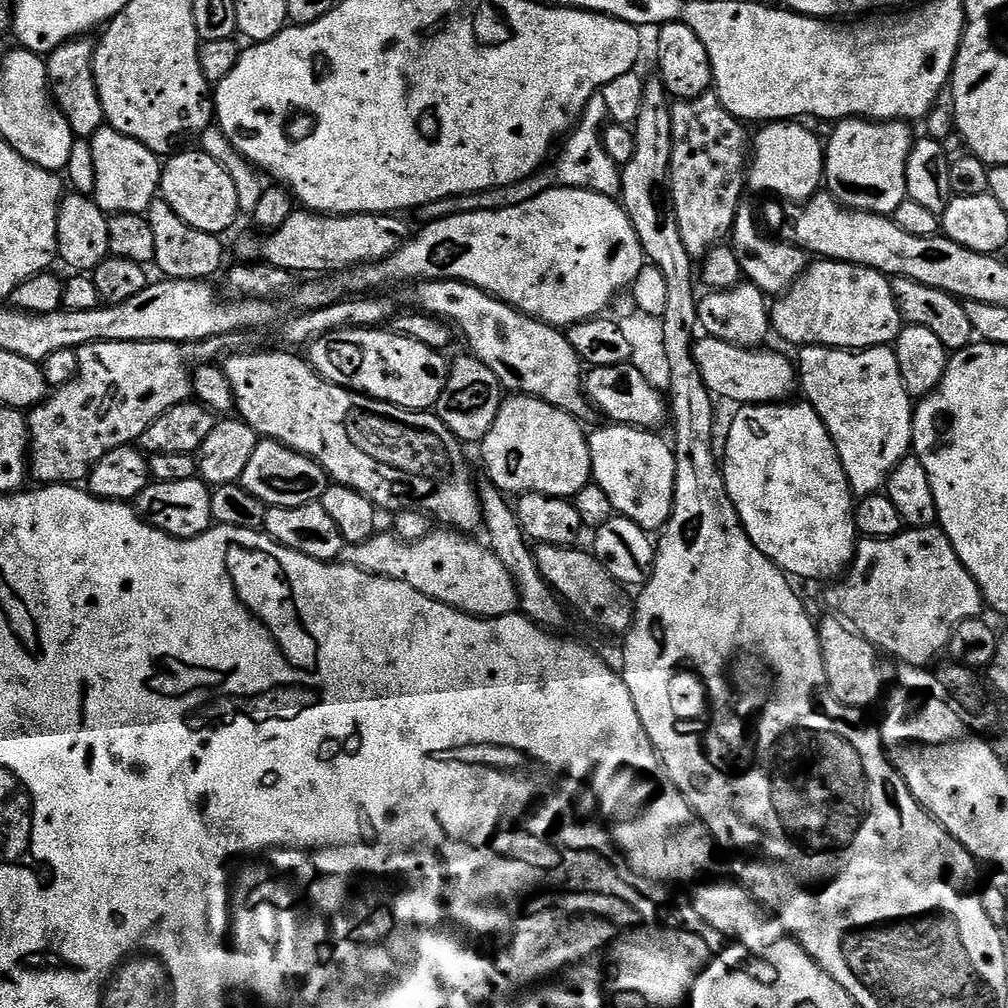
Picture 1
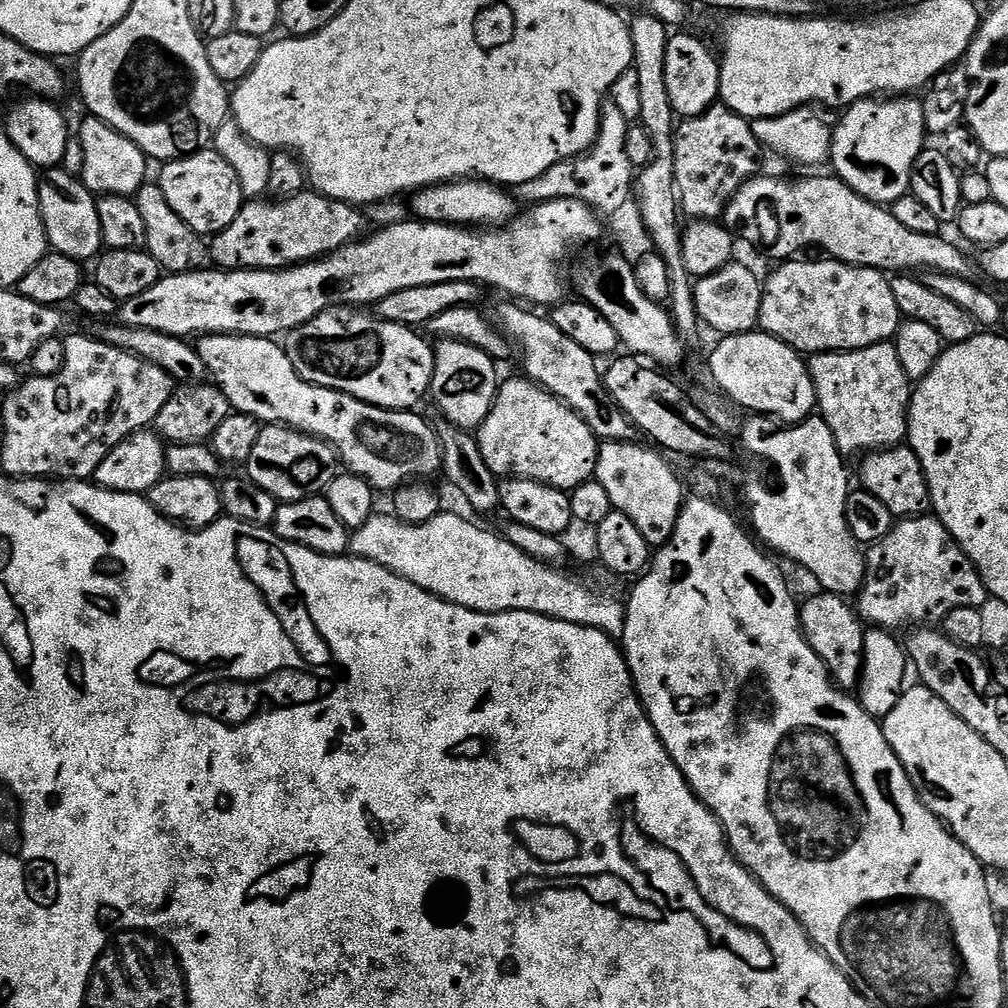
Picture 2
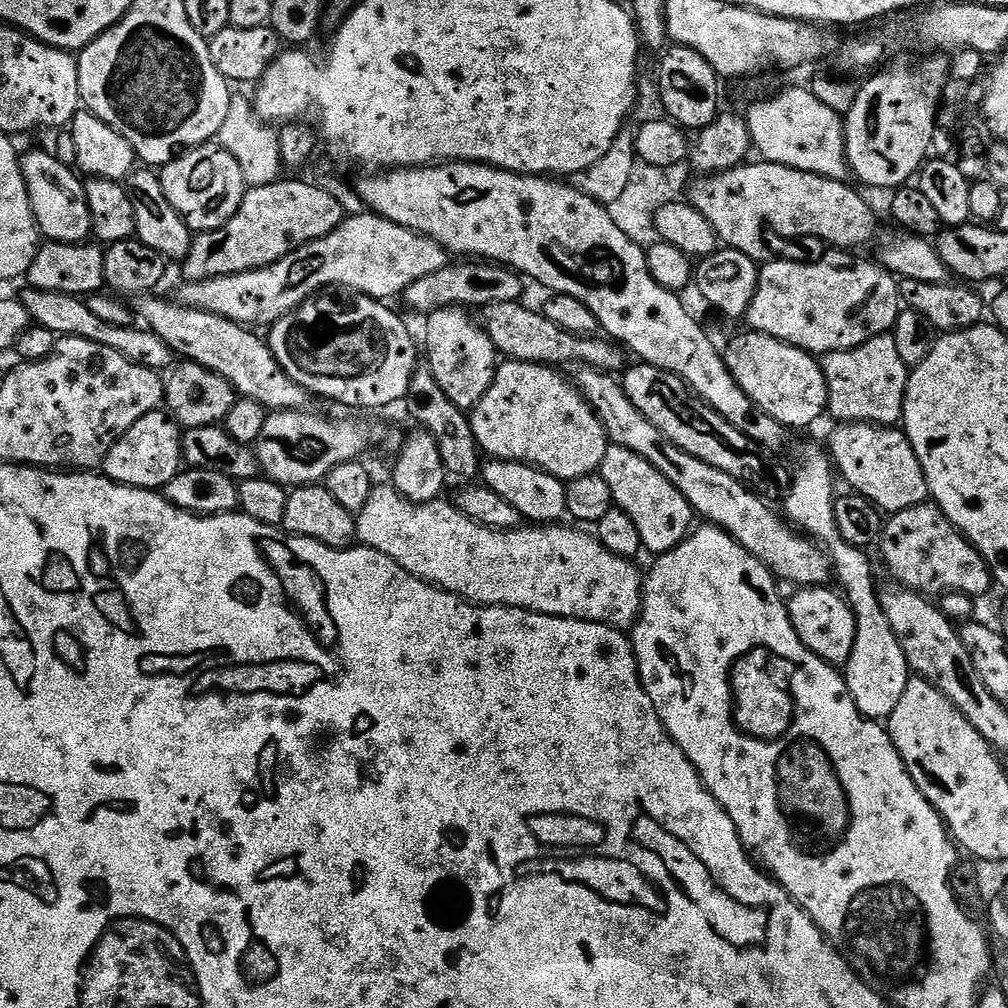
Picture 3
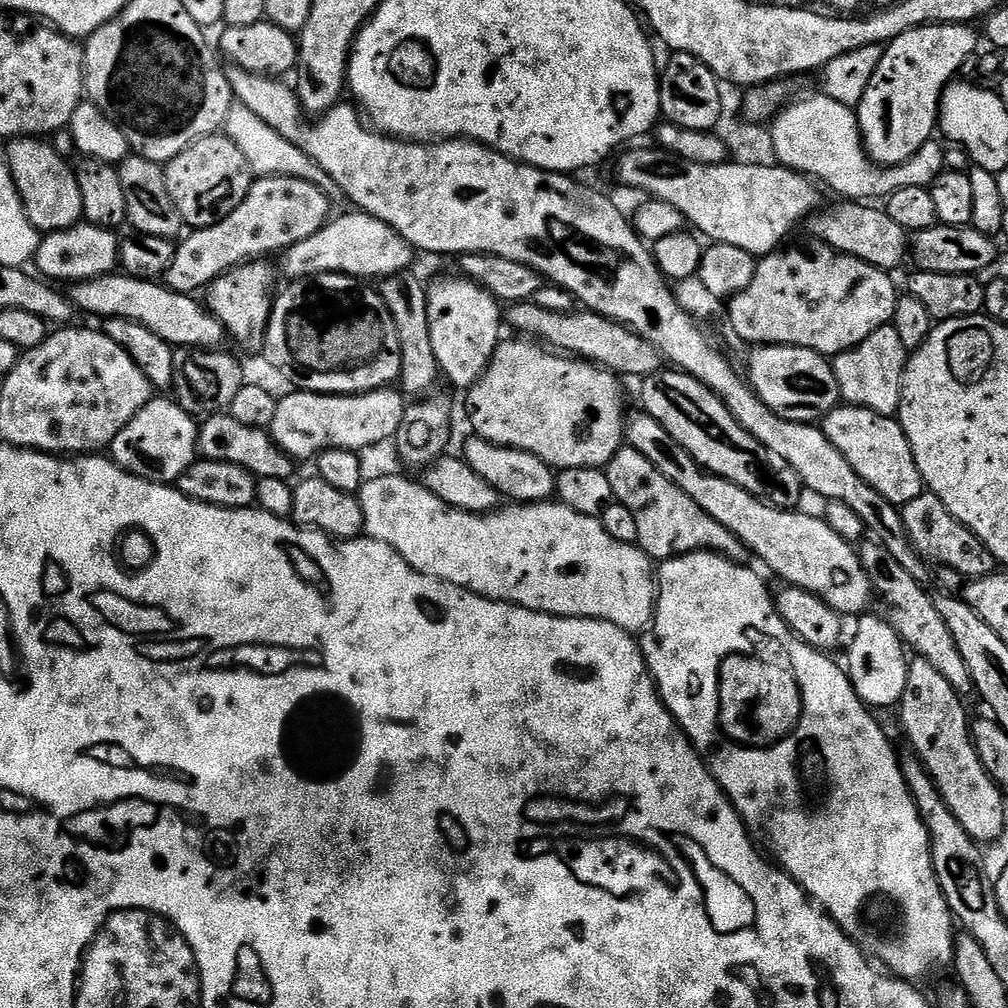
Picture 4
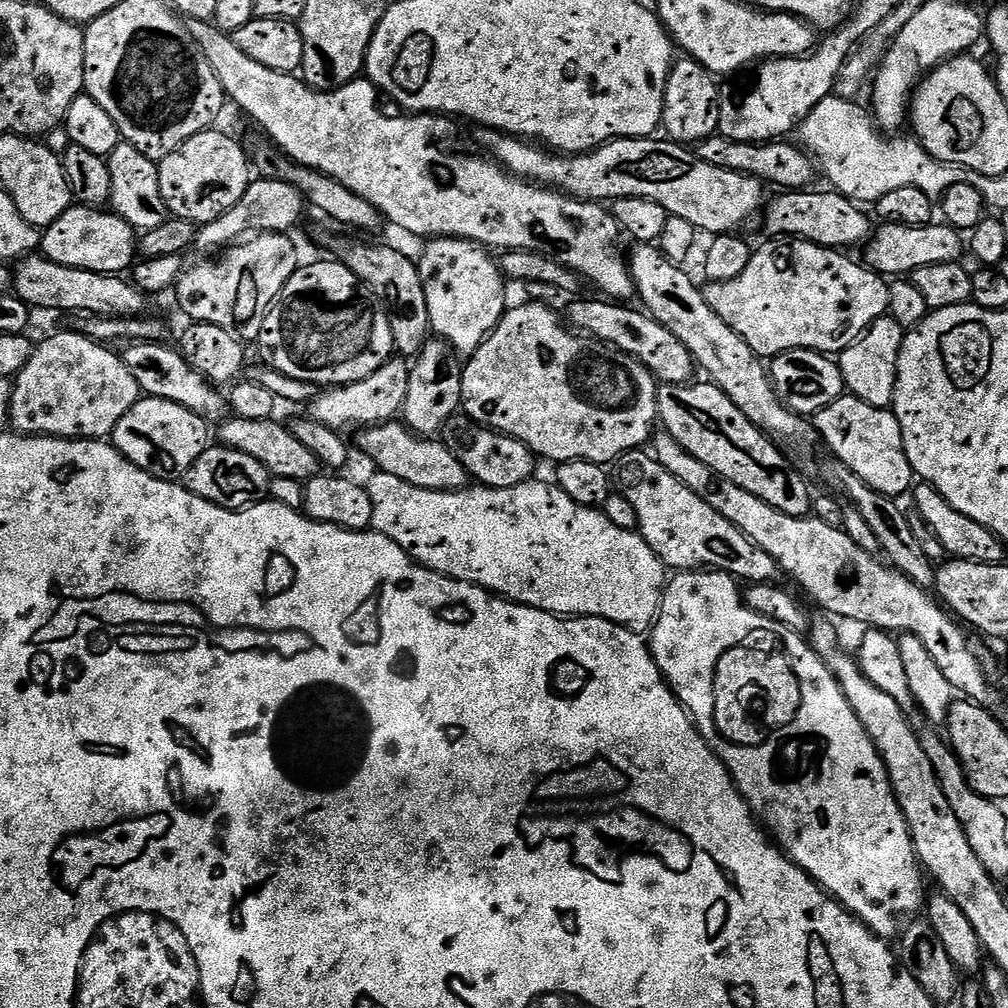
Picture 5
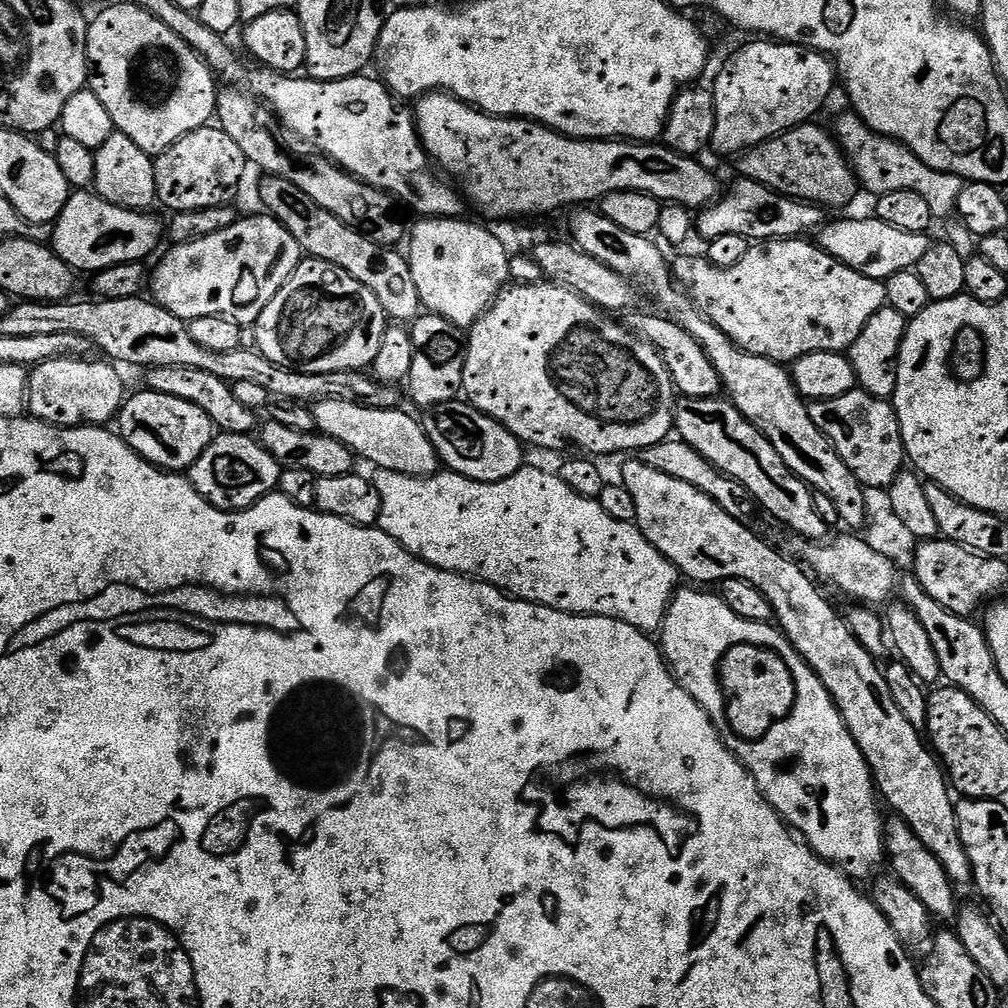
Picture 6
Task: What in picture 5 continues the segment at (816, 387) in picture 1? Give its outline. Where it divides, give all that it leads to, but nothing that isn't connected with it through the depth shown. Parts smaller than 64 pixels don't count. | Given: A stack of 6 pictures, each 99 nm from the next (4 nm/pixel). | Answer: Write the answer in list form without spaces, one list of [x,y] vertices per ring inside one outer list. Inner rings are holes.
[[[885,314],[873,322],[854,343],[846,346],[846,350],[838,356],[845,389],[870,406],[891,409],[898,374],[898,358],[905,335],[906,329],[892,315]]]

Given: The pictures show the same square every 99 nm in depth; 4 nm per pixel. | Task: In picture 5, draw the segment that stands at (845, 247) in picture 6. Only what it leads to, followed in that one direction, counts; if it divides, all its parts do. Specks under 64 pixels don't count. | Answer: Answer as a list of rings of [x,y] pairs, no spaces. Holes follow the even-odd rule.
[[[884,222],[867,241],[863,259],[867,267],[885,278],[904,278],[922,266],[957,263],[966,251],[965,237],[963,240],[960,236],[963,236],[961,229],[947,222],[933,222],[926,226],[902,226]]]

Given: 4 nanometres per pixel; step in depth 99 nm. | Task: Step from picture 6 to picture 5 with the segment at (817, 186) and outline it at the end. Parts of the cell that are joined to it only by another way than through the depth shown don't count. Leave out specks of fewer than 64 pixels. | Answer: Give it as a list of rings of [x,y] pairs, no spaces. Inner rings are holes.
[[[717,134],[709,140],[702,140],[695,145],[694,151],[702,162],[710,162],[710,166],[725,168],[731,172],[741,172],[747,176],[754,176],[769,185],[777,184],[780,190],[804,190],[812,180],[812,166],[814,160],[803,147],[795,148],[786,142],[746,143],[724,139]]]

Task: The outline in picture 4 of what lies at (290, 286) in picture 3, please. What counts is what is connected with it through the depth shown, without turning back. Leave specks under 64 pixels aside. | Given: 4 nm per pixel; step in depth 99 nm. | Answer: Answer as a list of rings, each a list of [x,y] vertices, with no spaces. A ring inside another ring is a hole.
[[[359,210],[351,211],[346,213],[345,216],[338,217],[337,220],[336,217],[329,219],[324,228],[318,230],[318,234],[298,242],[293,248],[283,253],[285,281],[306,280],[310,276],[321,276],[323,272],[341,272],[347,276],[357,278],[368,278],[364,276],[383,278],[386,276],[398,276],[407,273],[411,269],[408,267],[411,266],[412,255],[414,255],[412,245],[407,244],[390,226],[386,226],[386,222],[382,222],[373,216],[368,216]]]

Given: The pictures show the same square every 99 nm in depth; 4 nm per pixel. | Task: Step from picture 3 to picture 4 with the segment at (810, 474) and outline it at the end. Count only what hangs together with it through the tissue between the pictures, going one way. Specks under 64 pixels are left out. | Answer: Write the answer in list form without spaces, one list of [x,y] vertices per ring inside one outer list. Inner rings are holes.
[[[864,614],[856,624],[856,633],[848,644],[848,664],[846,671],[858,698],[865,704],[876,708],[899,705],[906,690],[909,653],[900,635],[892,629],[883,615]],[[905,652],[905,653],[904,653]],[[876,707],[876,708],[875,708]]]

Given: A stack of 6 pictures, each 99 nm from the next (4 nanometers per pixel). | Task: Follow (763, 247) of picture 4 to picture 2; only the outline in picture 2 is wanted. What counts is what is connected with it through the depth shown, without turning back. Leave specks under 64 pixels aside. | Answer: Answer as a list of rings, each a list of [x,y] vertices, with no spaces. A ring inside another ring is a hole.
[[[761,174],[755,176],[752,180],[747,180],[747,182],[736,191],[732,196],[732,201],[726,206],[724,215],[722,217],[722,223],[729,232],[735,234],[741,241],[752,240],[756,236],[756,219],[760,216],[760,204],[769,204],[770,207],[776,211],[776,224],[780,227],[780,237],[776,240],[776,245],[772,248],[772,256],[776,259],[776,262],[784,262],[789,258],[795,257],[803,248],[821,248],[823,255],[825,257],[831,258],[833,260],[840,260],[843,264],[856,264],[860,268],[878,268],[883,270],[888,274],[904,274],[909,270],[916,270],[912,268],[920,268],[919,270],[927,270],[929,272],[941,272],[942,274],[954,274],[955,276],[961,276],[967,280],[973,279],[974,273],[972,273],[972,268],[974,272],[974,264],[964,257],[964,252],[956,244],[951,244],[950,241],[944,237],[944,234],[914,234],[914,230],[906,230],[906,226],[902,226],[902,222],[898,222],[898,218],[894,218],[894,214],[883,204],[875,204],[870,202],[866,198],[862,198],[854,190],[850,190],[850,186],[846,186],[843,180],[840,180],[834,174],[827,174],[828,176],[808,176],[805,180],[779,180],[776,176],[767,176],[767,174]]]

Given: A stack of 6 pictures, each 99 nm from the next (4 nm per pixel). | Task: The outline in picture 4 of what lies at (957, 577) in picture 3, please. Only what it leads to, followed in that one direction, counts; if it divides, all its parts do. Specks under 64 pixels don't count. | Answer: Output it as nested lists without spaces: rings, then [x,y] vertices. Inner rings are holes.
[[[925,490],[921,496],[914,498],[914,502],[903,505],[902,515],[908,538],[925,561],[953,567],[965,578],[990,576],[997,571],[994,554],[990,554],[986,545],[965,524],[958,522],[958,518],[954,518],[954,514],[950,514],[950,510],[946,510],[946,506],[932,492]]]

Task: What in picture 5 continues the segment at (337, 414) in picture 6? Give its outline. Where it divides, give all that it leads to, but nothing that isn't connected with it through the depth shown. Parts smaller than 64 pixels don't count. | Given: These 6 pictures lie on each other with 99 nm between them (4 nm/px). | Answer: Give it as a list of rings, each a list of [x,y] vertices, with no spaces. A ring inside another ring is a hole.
[[[400,422],[373,424],[365,427],[360,434],[361,450],[376,463],[379,471],[394,474],[394,478],[402,478],[402,482],[410,482],[410,486],[435,492],[459,492],[469,487],[467,470],[439,439],[417,436],[411,428]]]

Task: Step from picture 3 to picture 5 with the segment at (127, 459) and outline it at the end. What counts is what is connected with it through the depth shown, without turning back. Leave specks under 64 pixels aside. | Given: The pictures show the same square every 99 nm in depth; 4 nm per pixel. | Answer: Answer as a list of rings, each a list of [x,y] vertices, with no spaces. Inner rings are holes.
[[[153,396],[142,398],[118,422],[112,432],[111,443],[134,466],[146,470],[159,480],[175,481],[183,477],[188,467],[210,447],[208,440],[209,425],[186,406],[178,406],[174,402],[159,400]]]

